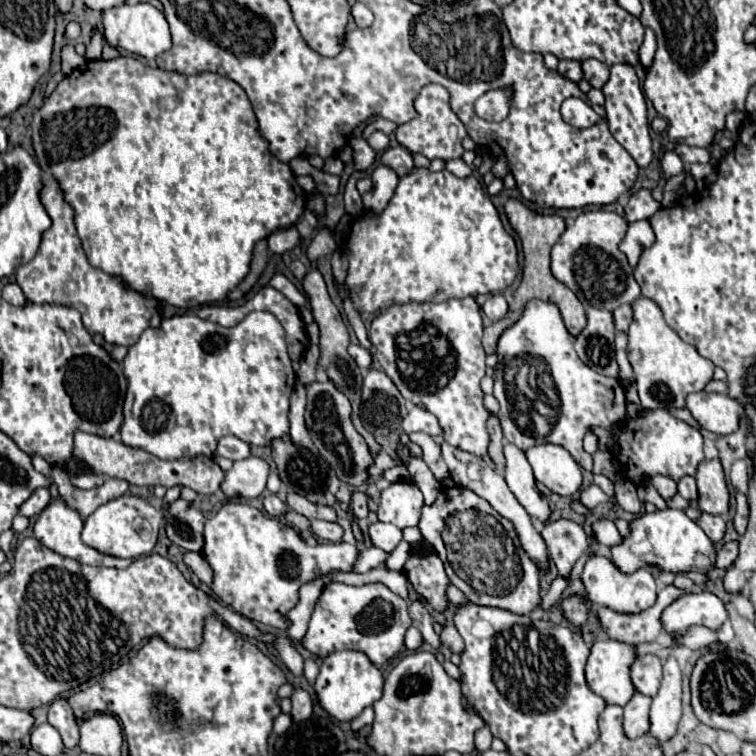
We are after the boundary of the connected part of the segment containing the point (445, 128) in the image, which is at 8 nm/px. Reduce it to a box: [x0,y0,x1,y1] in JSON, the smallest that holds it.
[397,84,465,160]

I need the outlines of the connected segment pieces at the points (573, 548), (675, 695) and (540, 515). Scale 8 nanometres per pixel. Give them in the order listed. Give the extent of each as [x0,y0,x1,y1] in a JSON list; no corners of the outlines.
[[541,518,591,576],[649,656,681,740],[503,442,549,522]]

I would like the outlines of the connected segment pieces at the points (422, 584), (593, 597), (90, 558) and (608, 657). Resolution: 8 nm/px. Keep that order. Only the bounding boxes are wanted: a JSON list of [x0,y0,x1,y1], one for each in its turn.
[[405,550,449,612],[581,554,657,612],[35,496,131,568],[585,638,637,706]]

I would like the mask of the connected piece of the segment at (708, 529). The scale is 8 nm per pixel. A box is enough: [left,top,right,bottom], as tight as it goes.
[697,514,725,540]

